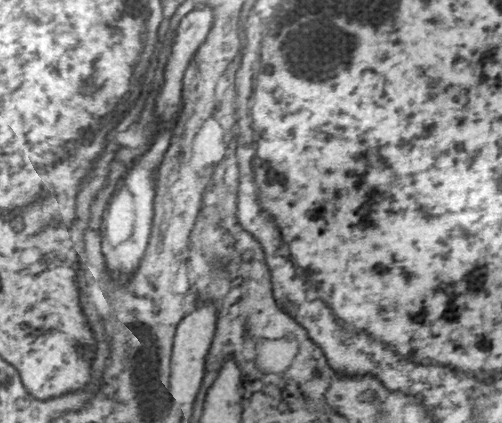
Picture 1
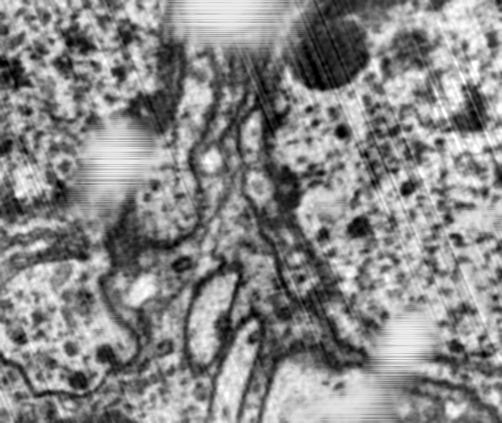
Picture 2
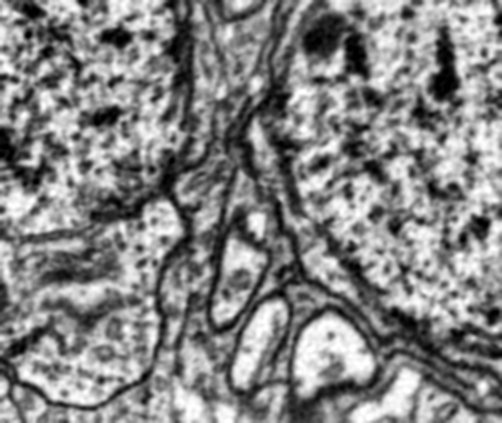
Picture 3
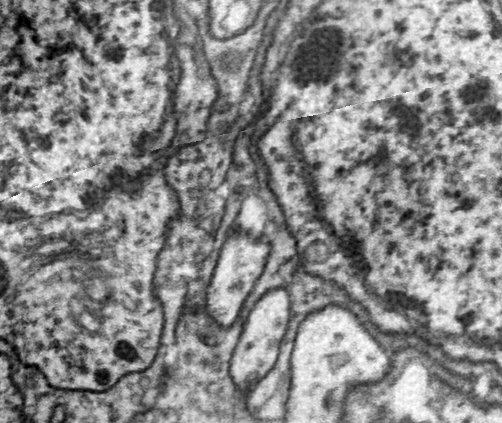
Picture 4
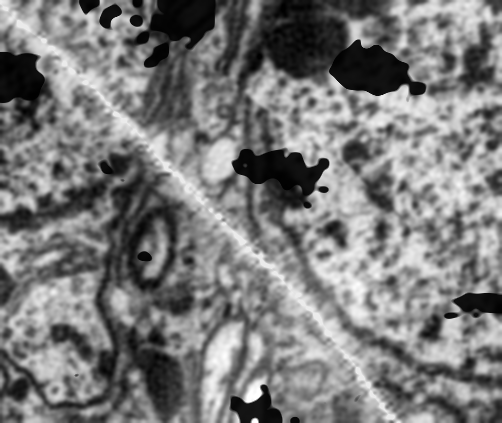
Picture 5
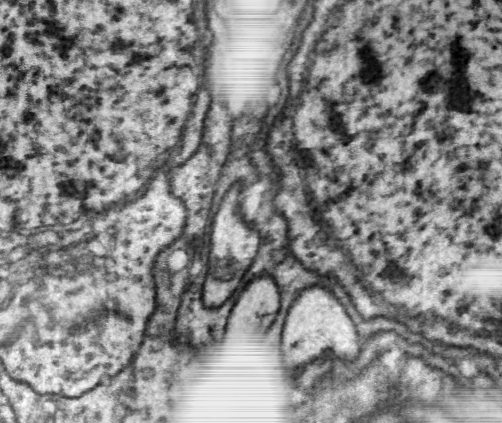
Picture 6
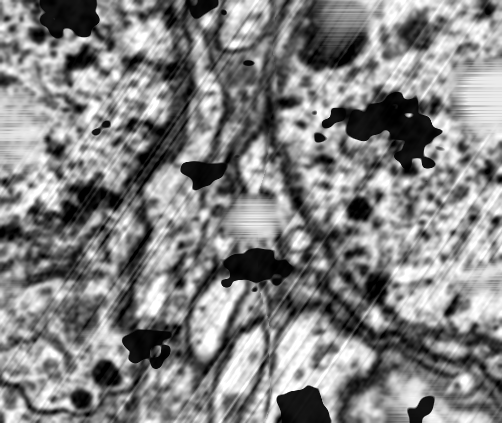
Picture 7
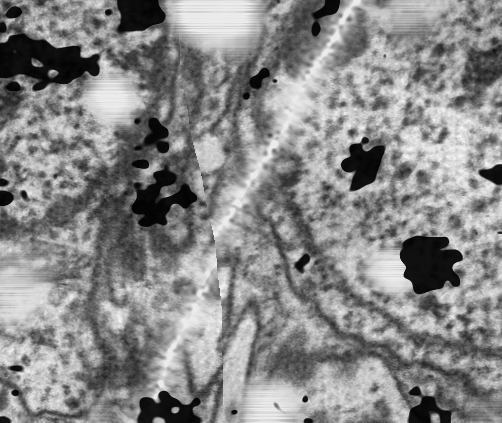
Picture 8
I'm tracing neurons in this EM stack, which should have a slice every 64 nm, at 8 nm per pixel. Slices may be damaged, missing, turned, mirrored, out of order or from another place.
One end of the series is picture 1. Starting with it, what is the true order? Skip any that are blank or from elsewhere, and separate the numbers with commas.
1, 5, 8, 2, 7, 4, 3, 6

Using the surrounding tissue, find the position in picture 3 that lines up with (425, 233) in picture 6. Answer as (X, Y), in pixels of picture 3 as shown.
(412, 223)

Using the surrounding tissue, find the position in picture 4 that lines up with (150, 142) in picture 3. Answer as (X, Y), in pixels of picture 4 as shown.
(120, 138)

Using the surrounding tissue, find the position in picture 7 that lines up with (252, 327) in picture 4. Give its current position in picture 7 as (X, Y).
(234, 351)

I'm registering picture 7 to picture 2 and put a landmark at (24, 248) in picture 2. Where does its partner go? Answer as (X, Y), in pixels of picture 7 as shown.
(23, 266)

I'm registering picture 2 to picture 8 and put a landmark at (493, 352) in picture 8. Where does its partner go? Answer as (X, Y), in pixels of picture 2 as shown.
(491, 374)

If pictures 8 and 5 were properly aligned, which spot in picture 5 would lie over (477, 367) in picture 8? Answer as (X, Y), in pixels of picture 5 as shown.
(481, 391)

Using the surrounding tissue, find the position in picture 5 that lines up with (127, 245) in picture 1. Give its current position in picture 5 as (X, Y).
(153, 273)

